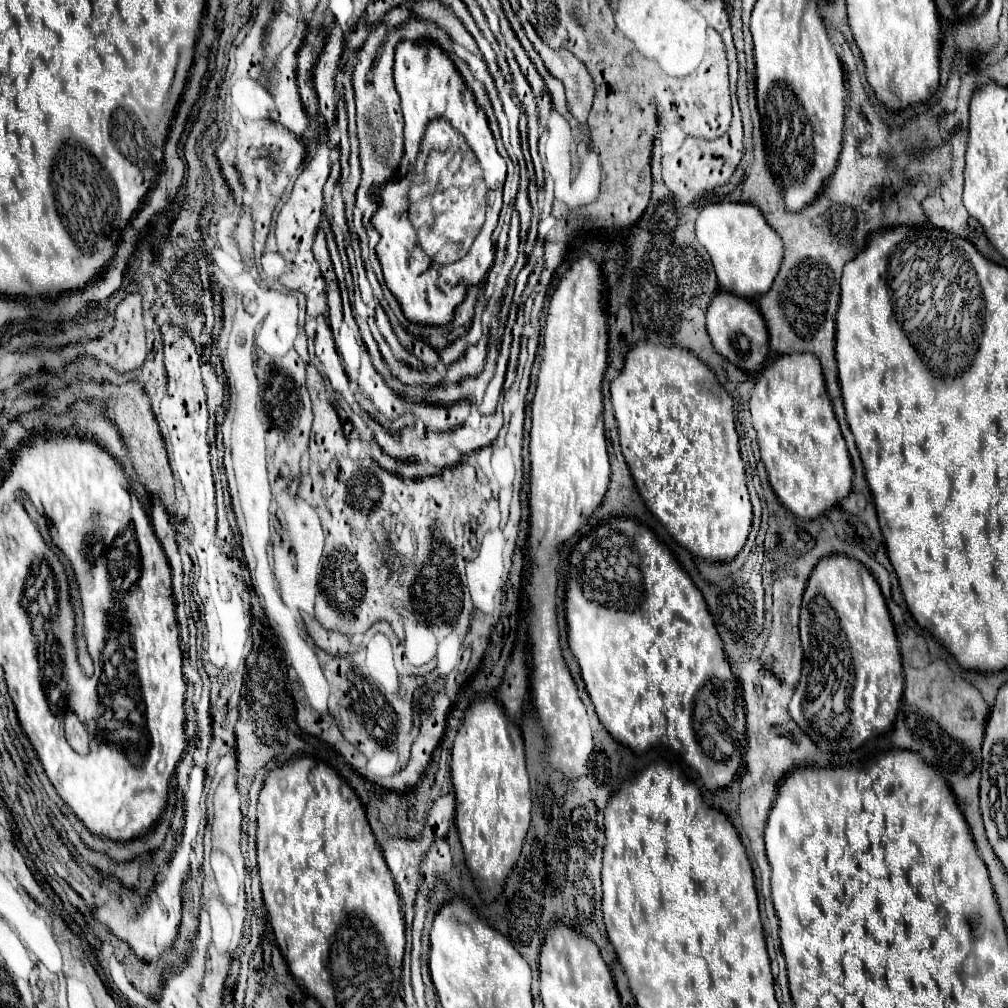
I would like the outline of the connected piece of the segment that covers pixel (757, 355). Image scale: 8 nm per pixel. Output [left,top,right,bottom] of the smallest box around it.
[706,292,768,372]

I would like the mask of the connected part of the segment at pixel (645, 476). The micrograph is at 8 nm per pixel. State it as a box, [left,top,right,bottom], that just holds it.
[610,342,752,562]

